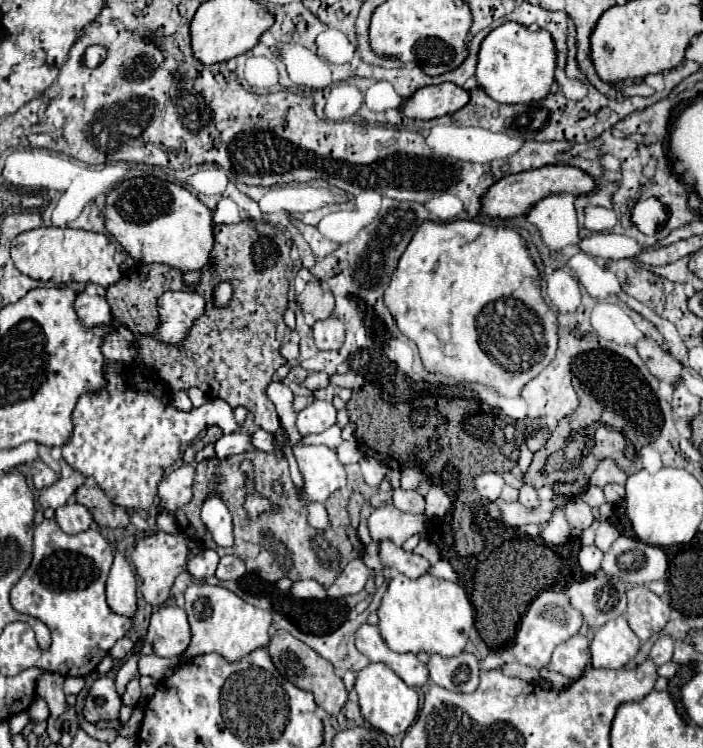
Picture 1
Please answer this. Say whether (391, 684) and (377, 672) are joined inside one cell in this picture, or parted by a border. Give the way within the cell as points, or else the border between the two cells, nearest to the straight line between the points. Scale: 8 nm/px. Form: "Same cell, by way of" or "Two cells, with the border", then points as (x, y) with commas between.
Same cell, by way of (384, 676)

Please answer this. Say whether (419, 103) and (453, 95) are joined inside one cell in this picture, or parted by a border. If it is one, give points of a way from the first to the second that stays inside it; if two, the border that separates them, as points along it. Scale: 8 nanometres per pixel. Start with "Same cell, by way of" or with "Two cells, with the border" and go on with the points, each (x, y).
Same cell, by way of (436, 104)

